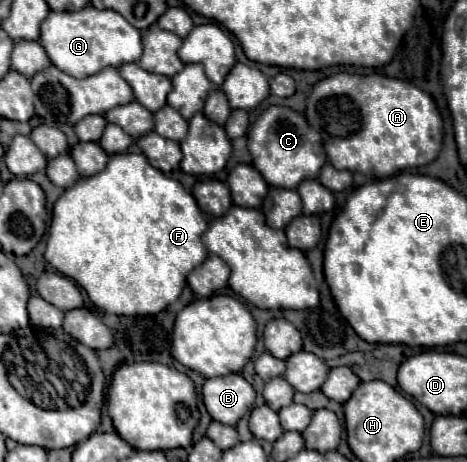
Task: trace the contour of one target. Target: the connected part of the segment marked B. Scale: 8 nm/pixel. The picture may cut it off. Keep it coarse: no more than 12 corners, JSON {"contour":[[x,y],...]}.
{"contour":[[240,373],[206,379],[210,417],[236,425],[256,399]]}

